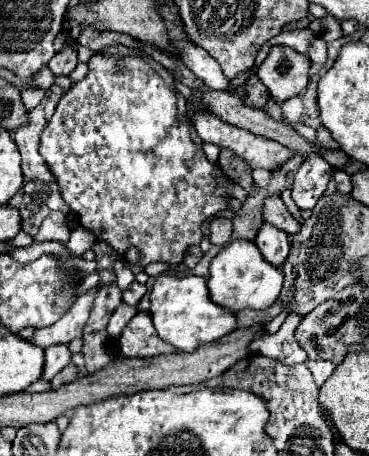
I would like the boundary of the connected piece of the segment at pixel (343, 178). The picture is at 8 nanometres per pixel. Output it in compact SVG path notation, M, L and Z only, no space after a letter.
M335 170L333 180L335 180L335 184L337 184L337 192L339 192L339 194L349 194L349 192L351 192L351 176L349 176L347 172Z

